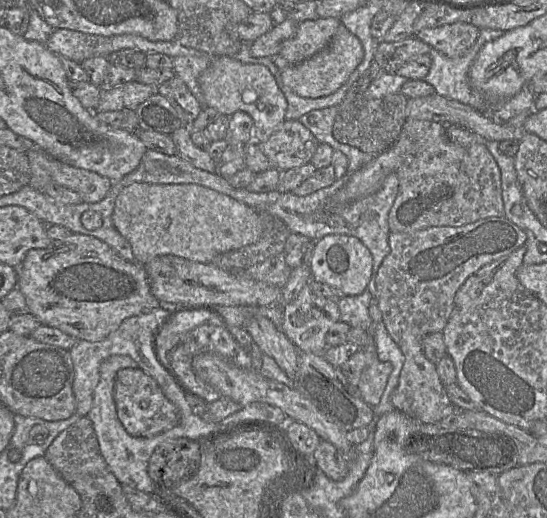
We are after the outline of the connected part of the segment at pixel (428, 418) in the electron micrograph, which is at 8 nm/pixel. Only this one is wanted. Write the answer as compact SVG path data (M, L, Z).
M505 216L487 217L475 221L473 223L469 223L458 227L438 226L438 227L430 227L430 228L418 230L411 233L400 233L400 232L389 233L388 241L390 245L390 253L385 257L378 270L377 277L376 277L376 288L377 288L378 306L382 313L382 321L387 329L387 332L392 337L392 339L396 342L396 344L399 346L405 358L405 362L399 376L398 385L393 391L391 396L391 402L395 409L417 419L422 424L438 423L442 420L443 412L449 405L451 405L451 401L448 398L445 385L442 383L439 374L437 373L436 364L430 361L423 352L422 340L424 336L426 336L429 333L443 331L453 310L454 297L457 291L459 290L459 288L465 283L465 281L470 276L474 275L482 267L508 256L513 251L517 250L519 247L524 245L526 239L527 239L527 235L524 232L524 230L522 230L517 225L512 223Z

